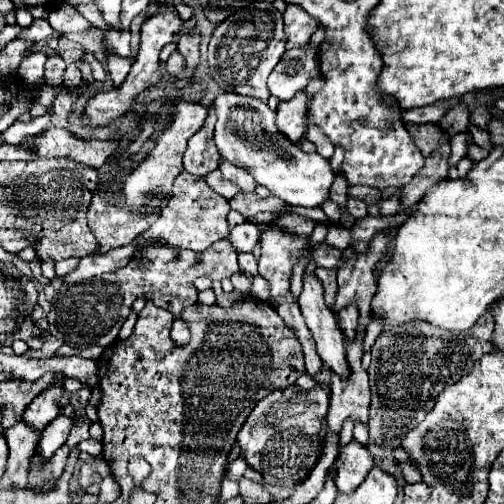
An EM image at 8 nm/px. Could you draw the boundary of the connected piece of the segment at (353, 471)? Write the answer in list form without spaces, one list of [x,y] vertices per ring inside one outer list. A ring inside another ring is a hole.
[[[352,440],[350,444],[346,444],[342,448],[338,460],[332,466],[330,476],[334,478],[338,492],[350,494],[364,482],[364,478],[368,476],[372,466],[374,466],[374,462],[372,462],[368,448],[358,444],[356,440]]]

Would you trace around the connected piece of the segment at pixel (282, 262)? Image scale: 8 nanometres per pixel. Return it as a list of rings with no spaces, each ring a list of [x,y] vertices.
[[[268,230],[260,240],[262,254],[258,260],[258,274],[268,280],[272,298],[284,294],[290,288],[292,266],[308,250],[308,238],[296,238],[294,234],[284,234],[282,230]]]

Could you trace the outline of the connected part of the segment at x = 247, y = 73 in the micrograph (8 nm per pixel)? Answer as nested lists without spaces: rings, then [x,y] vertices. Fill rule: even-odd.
[[[252,2],[250,8],[234,12],[216,26],[208,44],[208,64],[218,86],[262,102],[268,100],[266,80],[286,50],[284,22],[280,22],[280,18],[282,14],[274,10],[270,2]]]

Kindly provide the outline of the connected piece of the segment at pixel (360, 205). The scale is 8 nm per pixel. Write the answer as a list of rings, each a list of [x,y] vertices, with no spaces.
[[[352,198],[347,202],[347,210],[355,219],[364,218],[368,214],[367,205],[360,200]]]

